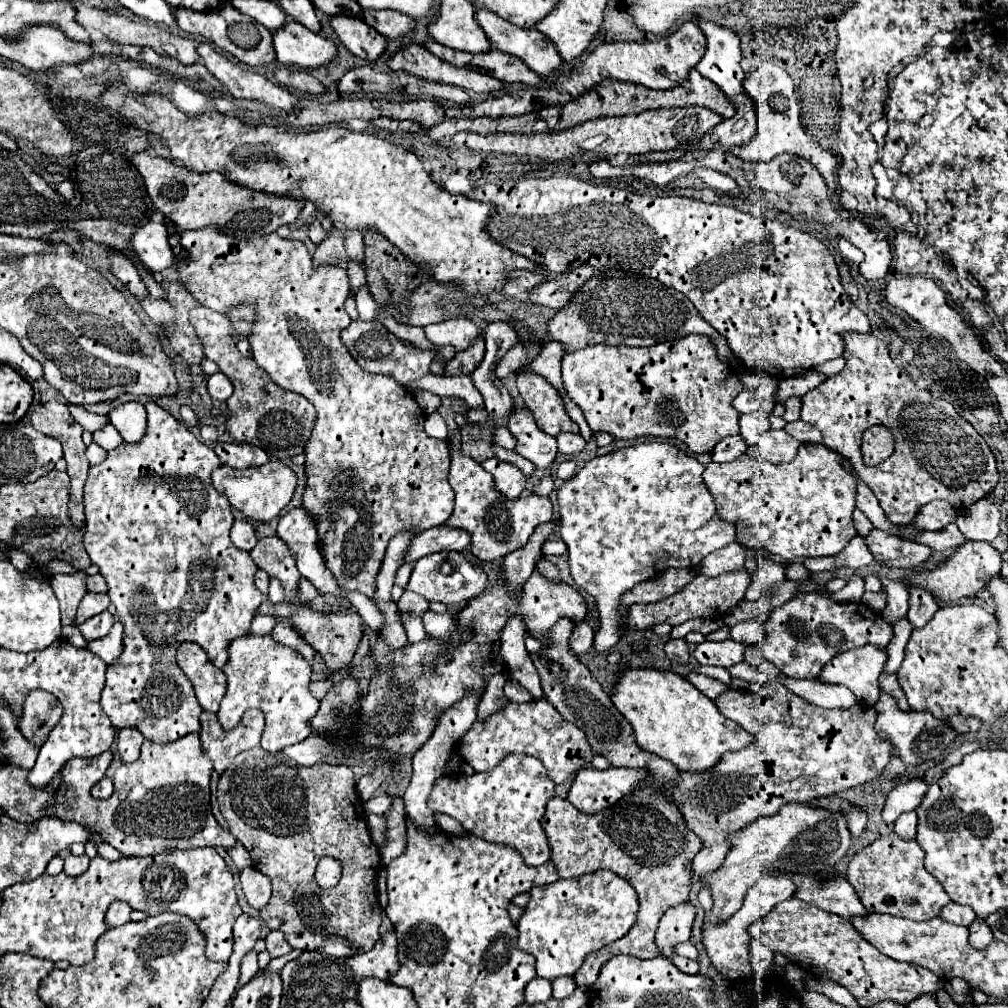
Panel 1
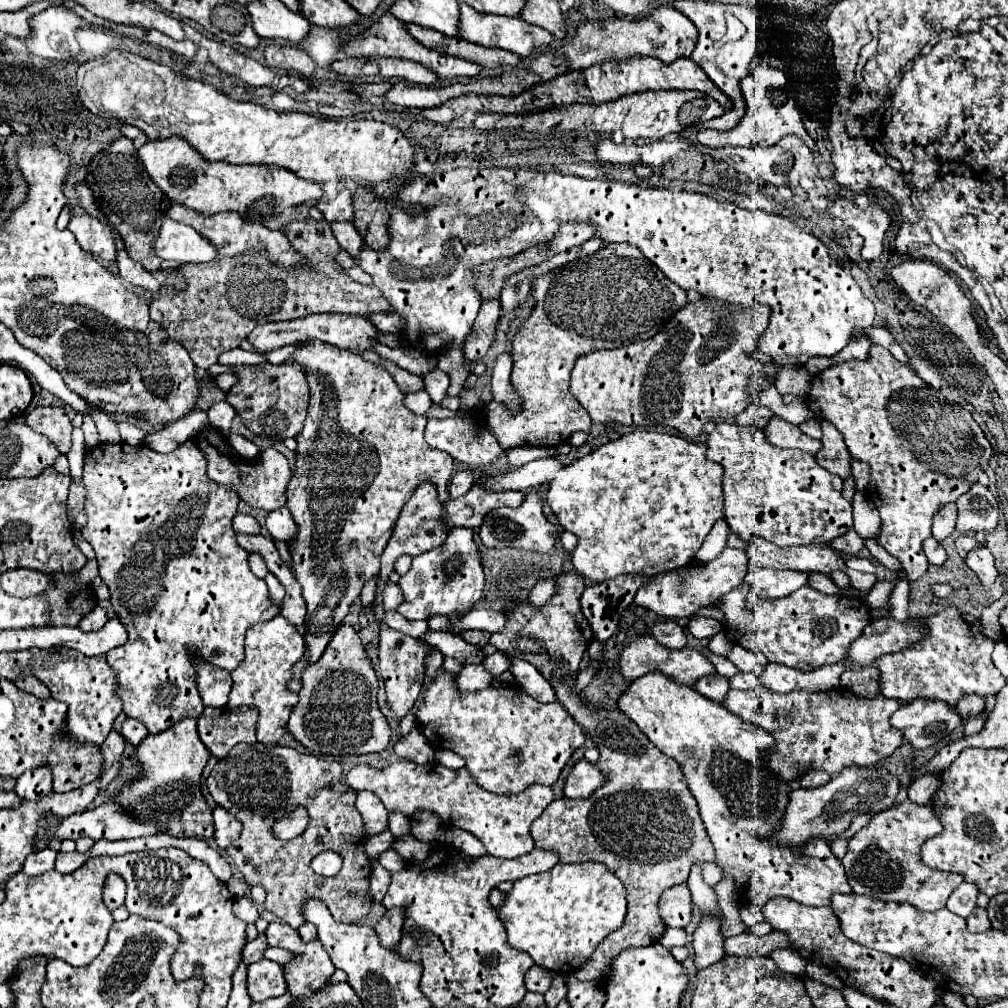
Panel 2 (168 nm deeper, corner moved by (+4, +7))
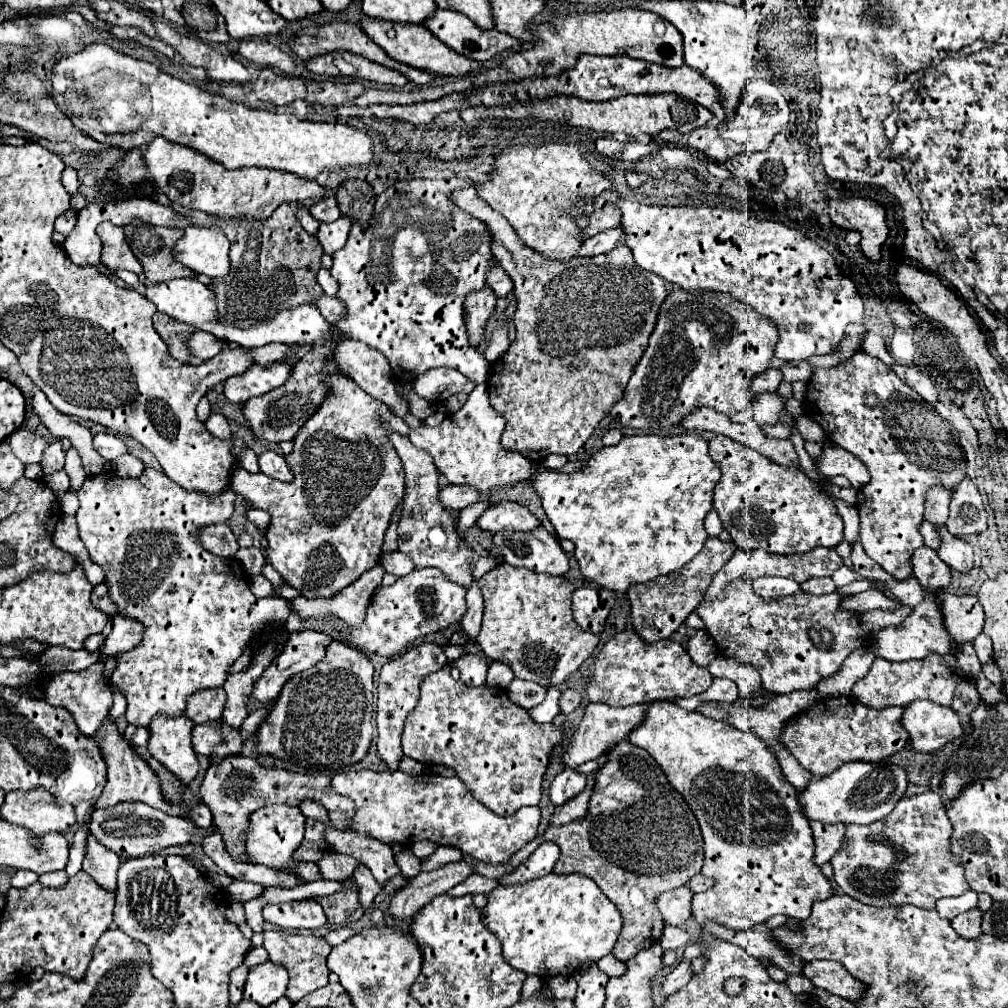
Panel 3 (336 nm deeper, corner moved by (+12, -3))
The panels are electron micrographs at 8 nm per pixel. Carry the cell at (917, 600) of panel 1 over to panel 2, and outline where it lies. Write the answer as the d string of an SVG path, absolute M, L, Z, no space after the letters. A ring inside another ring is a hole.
M870 347L866 359L850 359L816 375L806 399L806 407L818 421L828 421L842 433L850 455L870 465L872 471L866 495L876 505L882 519L882 531L876 541L902 563L910 583L920 579L928 569L922 541L932 535L932 515L942 503L956 501L966 493L992 459L992 445L970 411L946 401L942 393L936 395L928 389L930 387L906 363L896 361L882 347Z

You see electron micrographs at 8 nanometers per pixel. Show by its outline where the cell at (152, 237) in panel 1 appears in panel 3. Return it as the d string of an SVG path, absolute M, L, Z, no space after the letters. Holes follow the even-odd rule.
M188 227L184 237L176 243L174 255L192 271L216 279L232 271L228 249L230 241L220 227Z

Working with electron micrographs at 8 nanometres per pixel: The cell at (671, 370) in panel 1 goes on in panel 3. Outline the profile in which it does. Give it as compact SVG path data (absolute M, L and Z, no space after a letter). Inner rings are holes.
M674 289L662 303L656 327L650 335L648 347L634 367L634 375L624 391L624 399L614 405L608 413L620 427L632 429L670 429L678 425L696 407L714 407L720 413L730 415L740 407L746 409L750 403L750 383L754 377L770 367L774 347L778 343L778 327L768 317L754 311L726 293L716 291L684 291Z

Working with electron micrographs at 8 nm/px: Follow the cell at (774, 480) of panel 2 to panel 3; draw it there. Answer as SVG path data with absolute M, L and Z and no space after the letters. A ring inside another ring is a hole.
M718 435L710 441L710 457L720 463L722 477L714 489L714 509L718 511L724 529L730 533L732 541L748 551L766 549L778 555L792 555L794 551L812 551L814 547L836 547L844 539L842 517L838 515L834 503L820 493L818 485L810 481L800 469L782 467L772 459L750 451L750 447Z

